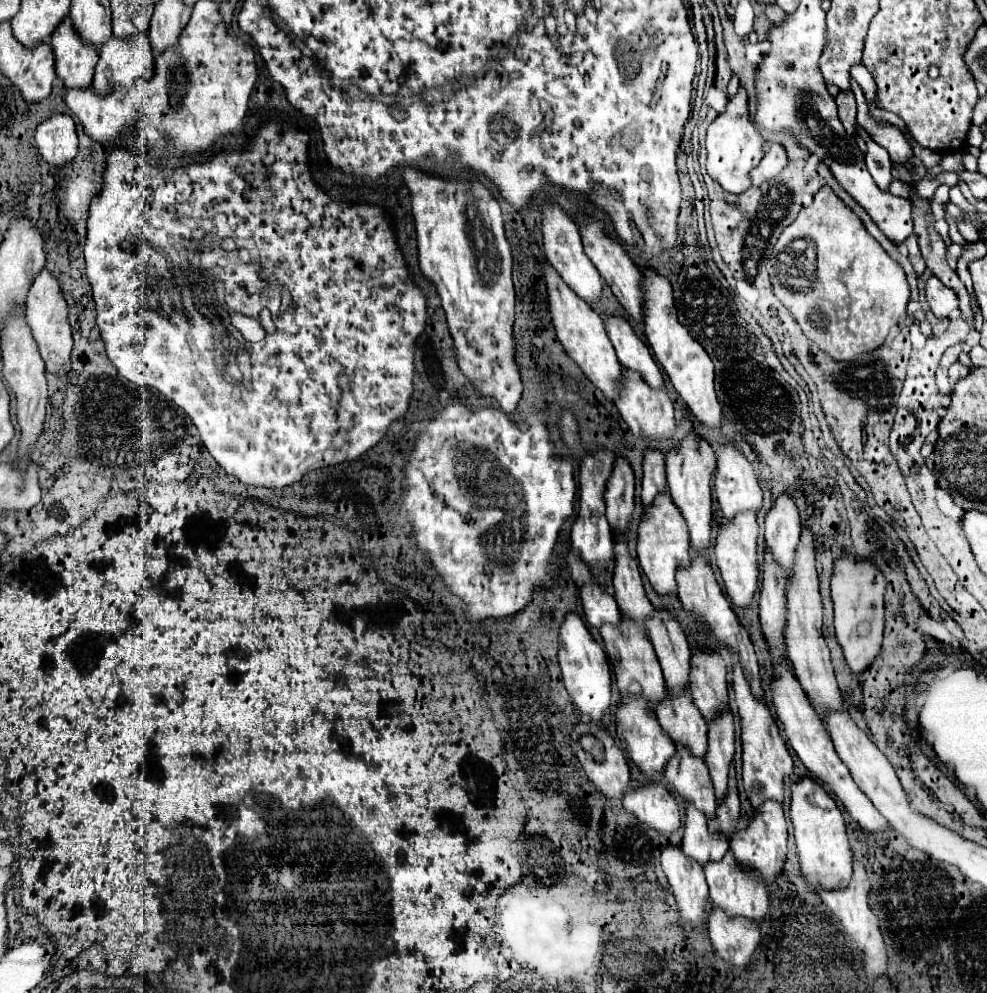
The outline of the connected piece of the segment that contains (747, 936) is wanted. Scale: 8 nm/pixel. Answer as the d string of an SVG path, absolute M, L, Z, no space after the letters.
M721 908L709 912L709 936L723 960L745 968L759 944L759 926L745 916L727 916Z

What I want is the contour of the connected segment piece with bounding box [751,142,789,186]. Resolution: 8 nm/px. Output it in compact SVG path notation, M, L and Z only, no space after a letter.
M779 142L769 144L769 150L765 152L759 166L751 170L753 186L759 186L759 184L767 182L769 178L775 178L787 166L787 162L789 162L789 158L787 158L787 152L785 152L783 144L779 144Z

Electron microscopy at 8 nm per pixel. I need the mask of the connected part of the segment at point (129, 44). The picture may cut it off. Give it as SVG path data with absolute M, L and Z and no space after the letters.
M149 34L131 38L111 38L99 50L93 86L97 92L109 92L113 86L133 86L135 78L153 76L153 48Z

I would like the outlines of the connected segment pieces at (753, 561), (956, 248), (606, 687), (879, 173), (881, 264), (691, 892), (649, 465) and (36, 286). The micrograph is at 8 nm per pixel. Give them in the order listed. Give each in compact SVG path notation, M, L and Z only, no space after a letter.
M755 512L737 514L733 520L727 520L719 526L719 536L715 540L715 558L721 570L725 588L733 604L747 608L757 590L757 516Z
M951 242L949 246L947 246L947 262L949 262L949 266L953 269L956 270L957 268L957 262L962 254L963 248L959 246L959 244L956 244L954 242Z
M575 612L565 614L565 620L561 624L561 632L559 632L559 664L561 664L561 670L563 670L565 688L567 688L569 696L571 696L571 700L575 702L575 706L583 714L587 714L587 716L591 716L593 720L599 722L603 718L603 714L609 710L609 706L611 706L611 668L609 668L605 650L591 636L585 622Z
M859 128L859 132L861 132L861 138L867 142L867 156L865 156L865 158L867 158L867 168L869 168L871 176L873 176L875 184L877 184L881 190L887 190L889 182L893 180L893 178L891 178L889 152L887 152L883 146L875 144L865 130Z
M823 186L811 206L801 208L799 216L781 232L775 254L767 262L771 286L785 308L795 316L803 334L835 360L853 360L859 354L879 348L889 330L899 324L909 302L909 282L903 268L883 250L883 246L865 230L859 216L841 202L841 198Z
M669 844L661 854L661 866L667 874L671 890L675 894L681 916L693 926L701 928L707 918L707 882L699 862L687 858L681 846Z
M645 448L643 454L643 504L649 506L651 500L667 490L667 478L665 478L665 458L655 448Z
M43 268L31 288L29 288L29 294L27 294L27 322L31 326L31 332L33 332L33 338L41 350L41 356L45 360L45 368L47 372L55 372L55 374L67 374L69 372L69 366L71 366L71 346L73 346L73 338L71 338L71 326L69 326L69 320L67 320L67 302L63 298L63 292L61 292L61 286L59 286L59 280L47 270Z

